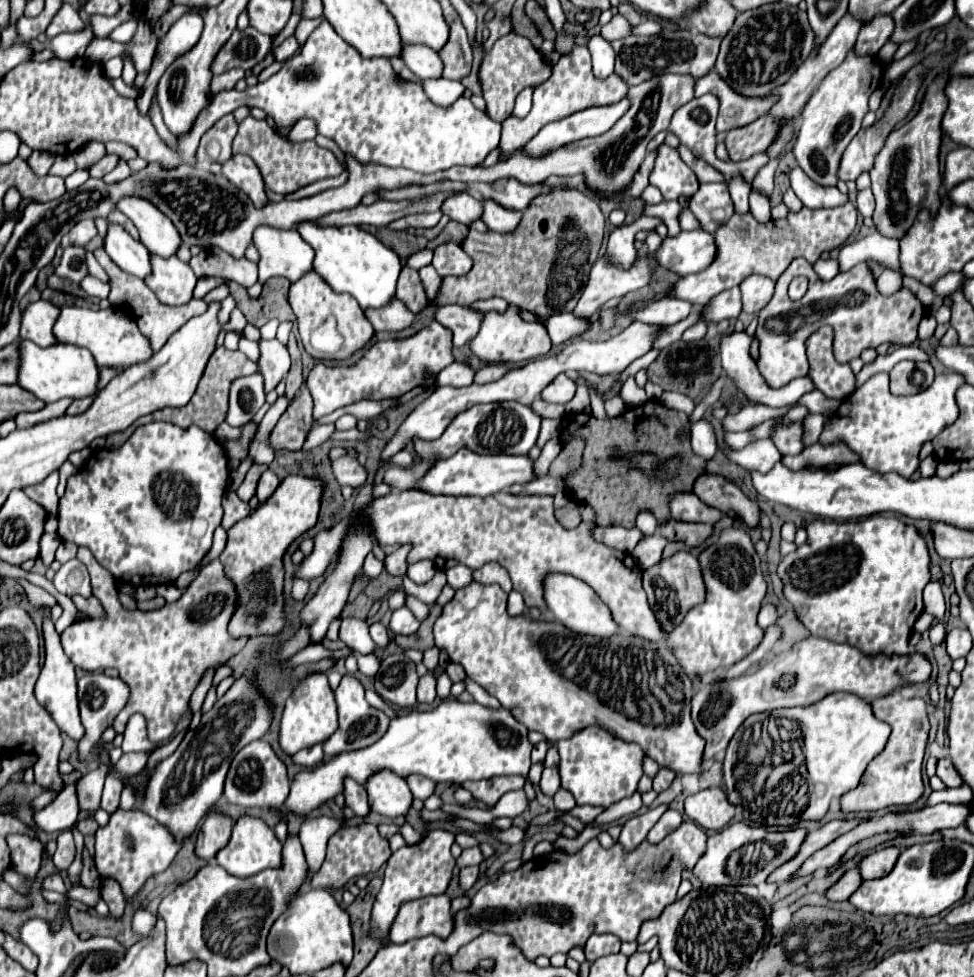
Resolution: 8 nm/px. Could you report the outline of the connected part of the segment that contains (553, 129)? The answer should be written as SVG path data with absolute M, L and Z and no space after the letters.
M622 99L616 105L590 107L584 111L576 111L564 119L550 121L520 149L520 153L526 153L528 157L544 157L578 139L596 137L608 131L612 123L616 123L616 119L624 115L626 109L628 99Z

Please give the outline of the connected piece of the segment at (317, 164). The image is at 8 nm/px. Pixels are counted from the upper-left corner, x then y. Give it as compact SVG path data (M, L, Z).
M246 117L240 123L234 143L232 143L232 151L252 157L254 163L258 165L260 173L264 175L262 179L264 179L266 187L270 187L274 193L282 193L282 195L294 193L300 187L306 187L306 185L326 179L326 177L338 177L344 171L342 163L336 159L336 155L332 151L318 147L314 141L294 143L294 141L286 139L284 135L276 135L276 131L266 121L260 121L254 117Z

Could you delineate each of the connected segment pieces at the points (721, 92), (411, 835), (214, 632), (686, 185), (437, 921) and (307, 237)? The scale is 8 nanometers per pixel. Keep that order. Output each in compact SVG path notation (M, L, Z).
M710 71L708 75L696 79L696 93L712 93L718 97L720 101L718 133L744 127L760 119L778 101L776 95L764 95L764 97L740 95L732 91L732 87L716 71Z
M408 823L401 827L400 833L408 845L414 845L422 840L421 833L414 830Z
M86 547L78 549L78 559L90 573L92 595L102 603L104 617L74 621L60 633L62 647L76 667L84 671L114 667L130 687L130 699L112 725L116 733L124 733L124 725L132 713L142 713L148 723L148 739L154 743L168 739L180 715L188 711L188 699L202 675L208 669L222 667L248 641L228 635L228 619L236 605L236 591L224 579L222 563L214 559L200 569L198 577L182 591L178 601L154 611L128 611L118 601L112 573L100 567Z
M666 143L660 145L654 171L650 173L650 185L658 187L664 199L678 199L680 195L692 197L698 191L696 175L680 159L678 151Z
M428 895L424 899L406 901L390 925L388 939L392 943L404 943L408 939L436 935L448 937L452 933L452 911L446 895Z
M302 221L296 225L300 237L314 249L314 271L338 293L350 293L362 309L382 307L396 293L396 279L400 273L400 257L382 245L374 235L358 225L326 227L316 221Z

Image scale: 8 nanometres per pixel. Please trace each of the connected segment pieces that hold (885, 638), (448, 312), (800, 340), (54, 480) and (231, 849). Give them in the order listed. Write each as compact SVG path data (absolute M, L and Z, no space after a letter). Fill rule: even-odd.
M872 515L858 521L822 521L806 523L808 539L796 551L782 557L778 577L784 583L784 597L794 605L800 623L816 637L836 643L848 643L864 655L910 655L908 639L912 625L920 617L922 589L930 581L930 557L924 539L912 525L904 525L896 517Z
M438 305L434 311L434 319L454 333L456 347L466 345L468 339L476 335L480 329L480 315L482 313L460 305Z
M798 257L790 263L784 275L780 275L772 299L759 312L755 333L760 339L758 369L770 387L780 389L792 379L804 377L808 373L804 343L822 325L830 325L834 331L834 355L838 357L838 363L848 363L850 359L860 357L864 349L876 349L882 343L890 343L892 347L912 345L918 339L918 323L924 315L926 307L906 287L892 295L882 295L868 263L858 263L850 271L836 275L832 281L822 281L812 265ZM796 275L804 275L808 279L808 291L800 301L790 301L786 289L790 279ZM771 317L774 317L774 321L767 321Z
M58 469L52 471L42 483L32 485L32 487L24 487L24 493L26 493L28 497L34 497L34 501L40 503L40 505L52 515L52 513L56 513L56 509L58 509L56 485L58 485Z
M242 815L236 819L236 823L232 827L232 837L230 837L228 845L222 847L214 859L228 873L232 873L236 877L248 877L248 875L256 875L256 871L262 871L268 867L280 867L280 851L282 851L282 843L276 839L274 831L262 819Z

